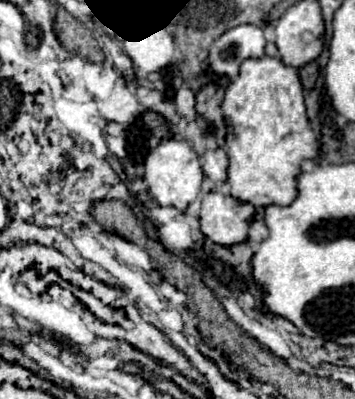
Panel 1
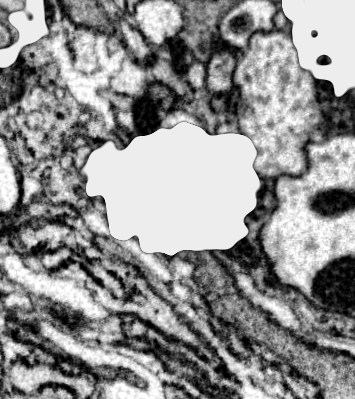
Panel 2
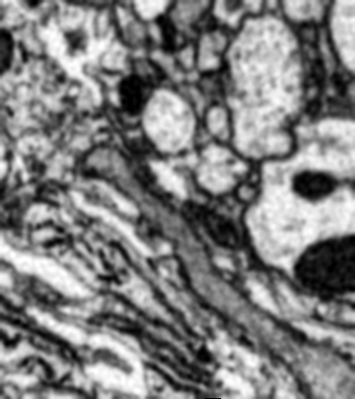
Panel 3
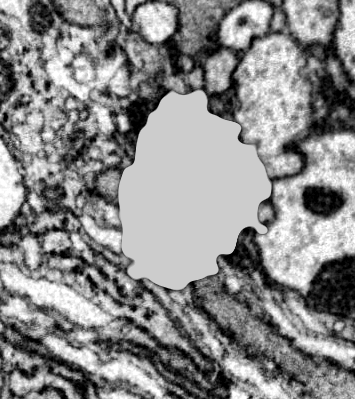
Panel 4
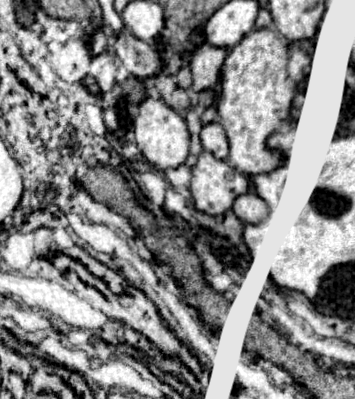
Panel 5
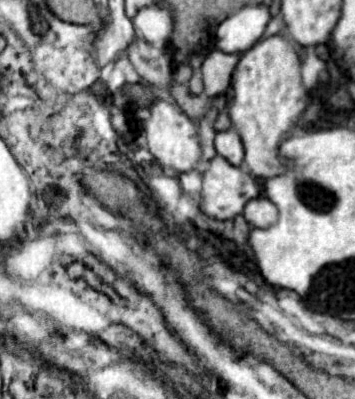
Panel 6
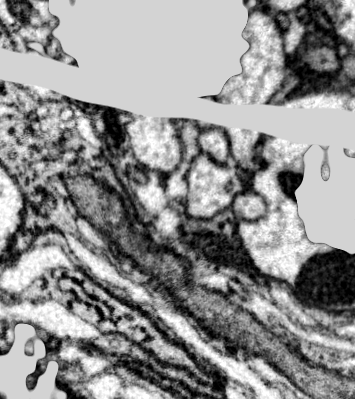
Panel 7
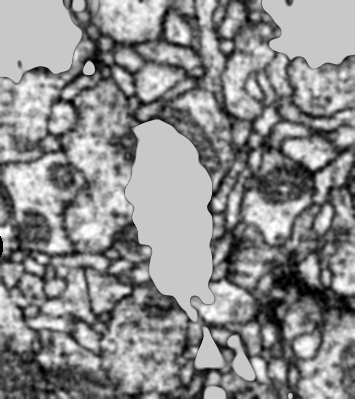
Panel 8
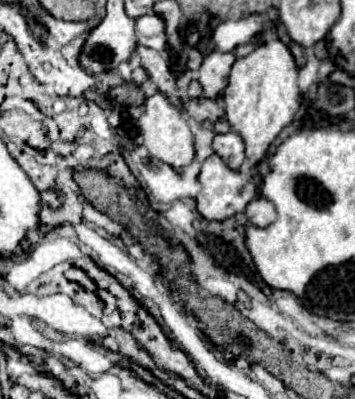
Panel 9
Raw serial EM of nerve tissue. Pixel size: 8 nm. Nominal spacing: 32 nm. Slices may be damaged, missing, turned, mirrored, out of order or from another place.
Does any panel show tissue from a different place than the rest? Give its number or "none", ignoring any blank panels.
8

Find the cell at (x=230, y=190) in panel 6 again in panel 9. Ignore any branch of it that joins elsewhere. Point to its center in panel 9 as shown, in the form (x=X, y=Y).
(x=224, y=193)

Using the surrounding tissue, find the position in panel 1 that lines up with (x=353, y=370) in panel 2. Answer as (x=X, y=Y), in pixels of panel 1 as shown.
(x=340, y=398)

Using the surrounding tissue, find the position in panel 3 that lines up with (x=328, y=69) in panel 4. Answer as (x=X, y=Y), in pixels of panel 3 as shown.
(x=319, y=52)

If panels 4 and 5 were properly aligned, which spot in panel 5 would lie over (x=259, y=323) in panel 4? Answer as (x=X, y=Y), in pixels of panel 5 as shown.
(x=269, y=327)

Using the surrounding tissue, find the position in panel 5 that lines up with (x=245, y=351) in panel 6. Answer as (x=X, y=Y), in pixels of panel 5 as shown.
(x=256, y=355)

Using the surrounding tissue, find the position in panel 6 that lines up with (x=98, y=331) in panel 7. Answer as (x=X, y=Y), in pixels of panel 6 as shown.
(x=104, y=324)

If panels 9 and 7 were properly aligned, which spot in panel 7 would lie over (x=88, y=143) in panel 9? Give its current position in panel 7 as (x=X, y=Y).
(x=73, y=146)

